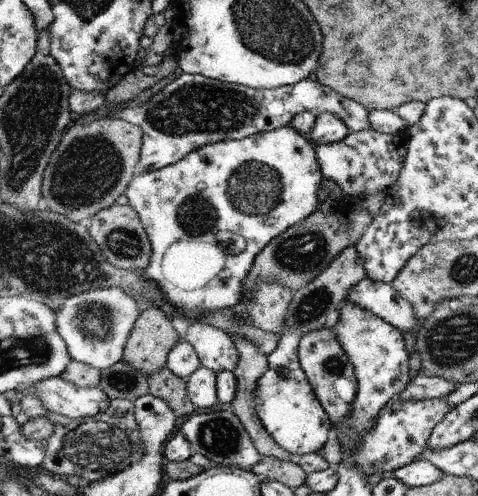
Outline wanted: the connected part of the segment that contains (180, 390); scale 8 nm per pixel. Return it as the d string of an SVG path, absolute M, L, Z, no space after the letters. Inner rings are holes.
M167 366L148 378L149 393L160 397L174 409L176 418L185 420L196 410L187 391L187 381L176 376Z

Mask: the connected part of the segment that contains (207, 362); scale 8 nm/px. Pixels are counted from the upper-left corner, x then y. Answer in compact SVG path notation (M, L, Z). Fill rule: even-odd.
M194 322L187 328L185 340L195 347L201 365L214 372L233 372L239 366L239 350L234 339L220 328Z

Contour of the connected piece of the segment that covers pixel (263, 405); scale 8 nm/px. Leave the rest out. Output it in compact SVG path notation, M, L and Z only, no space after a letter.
M290 328L288 332L284 332L279 347L268 356L269 367L260 379L255 398L263 427L271 433L276 444L296 458L319 453L332 431L327 409L320 404L319 397L300 364L300 342L300 330Z

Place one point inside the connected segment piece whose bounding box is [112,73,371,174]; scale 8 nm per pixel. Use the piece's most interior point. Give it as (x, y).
(193, 111)

